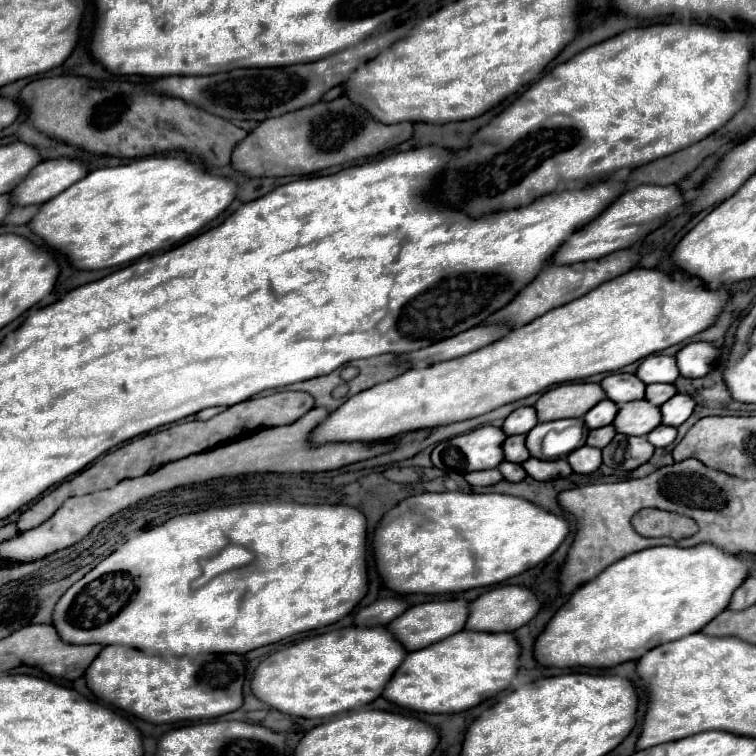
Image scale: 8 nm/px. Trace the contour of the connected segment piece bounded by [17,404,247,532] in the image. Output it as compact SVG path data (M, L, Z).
M243 404L231 406L225 412L213 416L207 422L201 420L193 420L193 422L183 422L183 424L175 424L167 430L161 432L153 432L153 434L145 434L139 436L131 442L127 442L125 446L109 452L107 456L99 458L97 462L93 462L89 468L85 468L83 472L79 472L77 476L69 478L67 482L61 482L55 490L51 490L49 494L45 494L41 500L37 500L31 508L27 508L19 520L17 520L17 528L19 532L27 532L37 528L39 524L43 524L47 518L51 518L55 514L55 510L63 504L63 500L71 498L71 496L83 496L83 494L91 494L97 490L107 490L111 486L115 486L119 480L125 478L133 478L133 476L143 476L147 474L153 466L159 464L167 464L179 458L185 458L189 454L197 454L197 452L205 452L211 450L219 444L225 444L227 440L235 440L235 436L241 436L245 430L245 416L243 416Z

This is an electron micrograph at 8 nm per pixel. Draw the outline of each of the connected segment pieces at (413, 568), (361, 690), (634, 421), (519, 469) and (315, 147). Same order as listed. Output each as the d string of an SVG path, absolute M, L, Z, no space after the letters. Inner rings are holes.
M419 494L391 508L375 530L375 562L387 588L399 594L455 594L477 586L505 582L547 560L569 536L569 520L539 504L509 494Z
M387 626L339 628L339 630L325 632L325 634L317 634L313 638L311 636L303 638L301 642L295 642L275 654L271 654L269 658L265 658L265 664L261 662L255 668L255 674L251 680L251 690L259 700L263 700L269 706L283 710L287 714L301 716L301 718L325 718L325 716L333 716L337 712L347 712L347 710L367 706L369 702L379 698L385 684L391 680L395 668L399 668L399 664L403 662L405 654L407 654L407 650L393 638L393 634L387 630Z
M635 400L635 402L623 404L613 420L613 426L617 428L617 432L629 434L629 436L649 434L659 424L661 424L661 410L649 400Z
M503 462L503 464L499 464L497 466L501 472L503 472L503 476L505 476L505 480L509 480L509 482L521 482L525 476L527 476L527 472L523 470L523 466L521 464L515 464L515 462Z
M347 96L331 102L317 102L293 114L283 114L261 122L233 150L233 168L249 176L305 176L329 166L339 166L357 158L395 148L413 136L413 122L383 124L363 106Z

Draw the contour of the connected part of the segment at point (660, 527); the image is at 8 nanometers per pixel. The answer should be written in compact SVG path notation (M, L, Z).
M657 508L639 510L633 516L633 528L643 536L671 536L675 540L697 532L697 524L691 518Z

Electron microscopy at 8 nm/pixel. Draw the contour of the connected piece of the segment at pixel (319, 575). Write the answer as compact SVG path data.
M283 500L213 506L203 512L175 516L175 520L169 518L165 524L129 538L61 596L53 612L53 626L61 640L71 644L123 644L167 656L199 652L243 654L345 618L367 594L367 554L367 518L359 508Z

